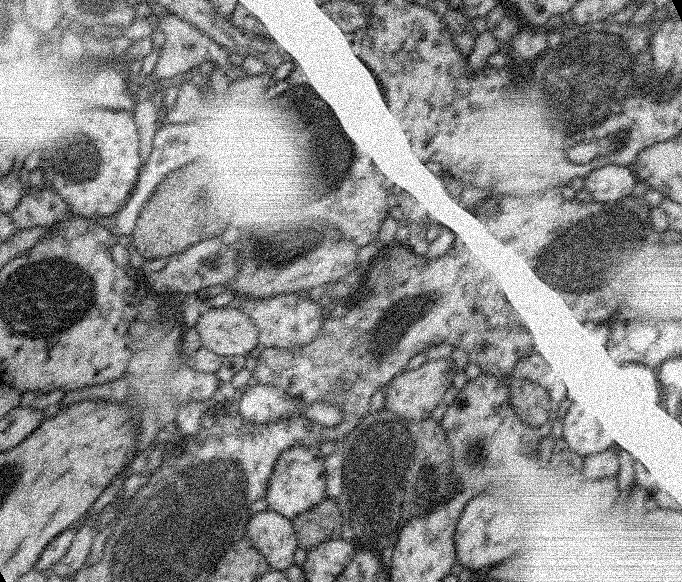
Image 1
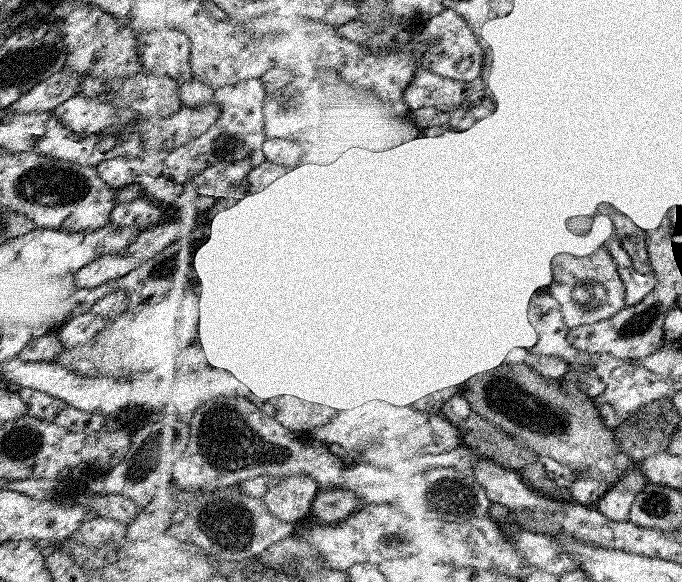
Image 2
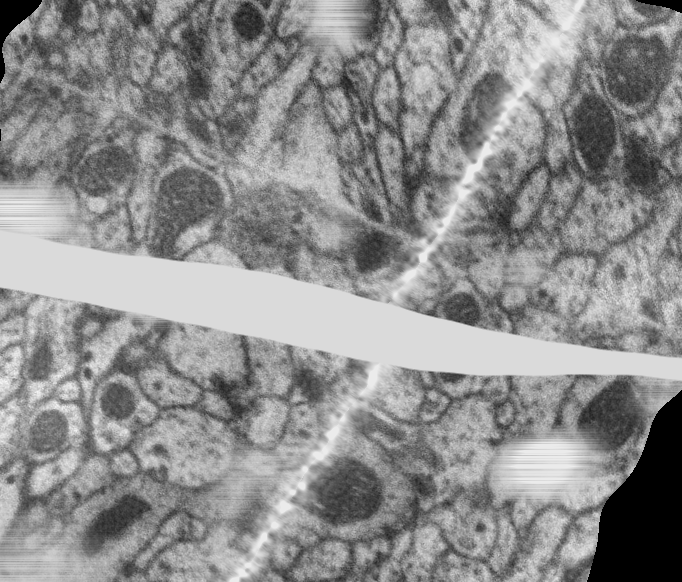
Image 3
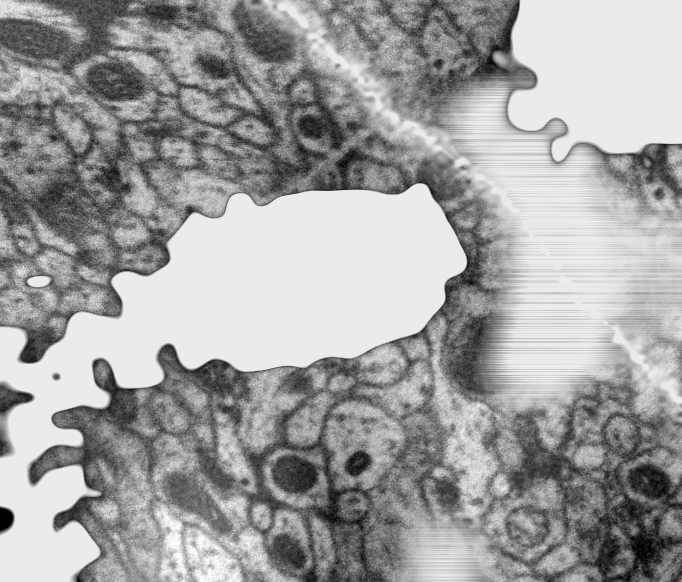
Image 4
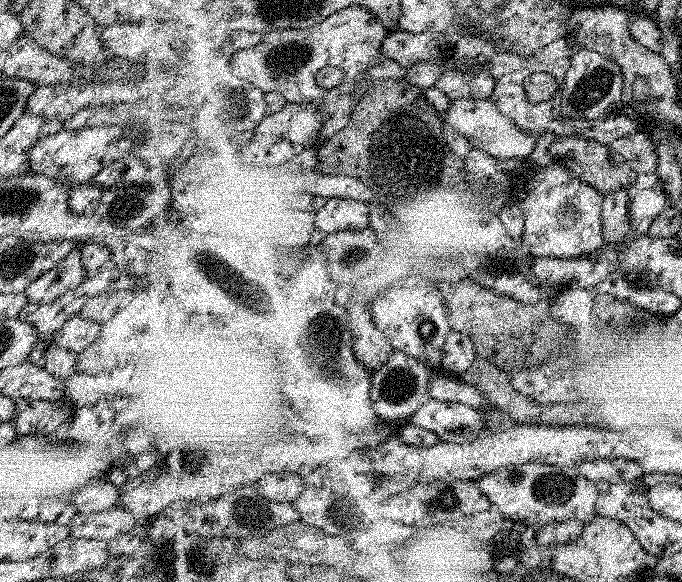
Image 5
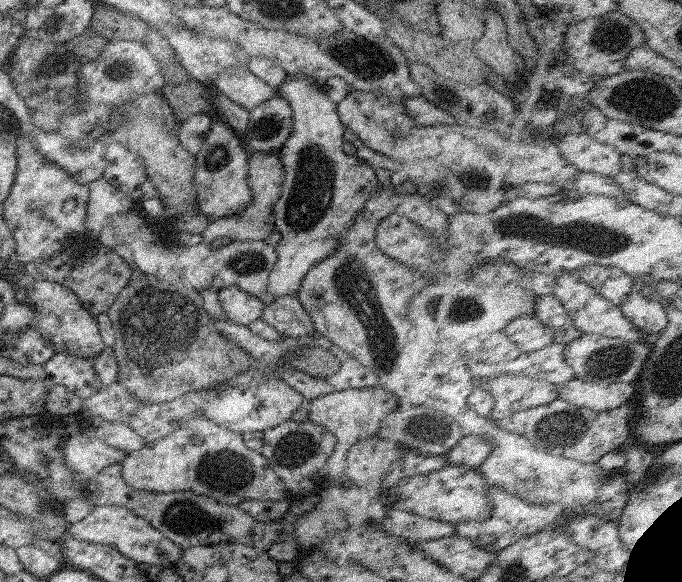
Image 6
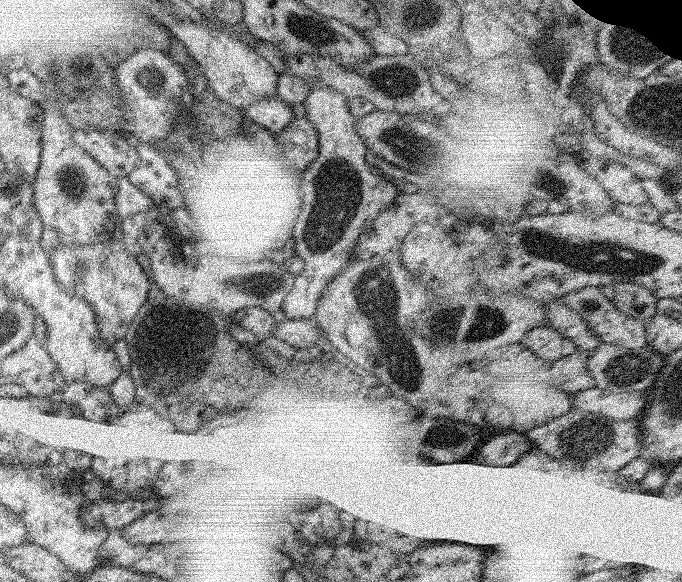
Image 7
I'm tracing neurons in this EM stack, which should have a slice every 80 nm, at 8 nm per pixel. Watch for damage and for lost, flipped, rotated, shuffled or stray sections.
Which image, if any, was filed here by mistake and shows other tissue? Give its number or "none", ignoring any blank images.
1

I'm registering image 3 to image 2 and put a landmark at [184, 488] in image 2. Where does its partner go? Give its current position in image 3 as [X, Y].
[157, 148]

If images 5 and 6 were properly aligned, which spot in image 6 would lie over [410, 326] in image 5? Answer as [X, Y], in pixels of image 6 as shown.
[229, 176]

